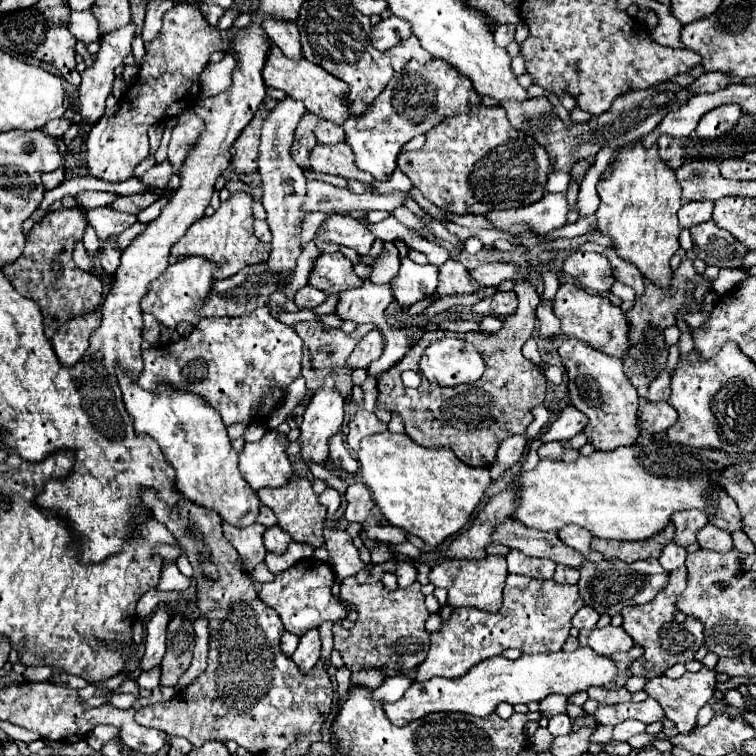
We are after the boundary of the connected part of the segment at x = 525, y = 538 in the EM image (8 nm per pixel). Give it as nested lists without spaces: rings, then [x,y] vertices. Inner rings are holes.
[[[516,520],[500,522],[492,532],[494,544],[504,544],[508,548],[516,548],[526,556],[540,556],[552,562],[562,562],[572,568],[580,568],[582,554],[562,544],[556,532],[544,532],[536,528],[528,528]]]

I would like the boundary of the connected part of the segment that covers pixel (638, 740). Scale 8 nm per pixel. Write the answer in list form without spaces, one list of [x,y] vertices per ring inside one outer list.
[[[661,732],[657,736],[649,735],[647,733],[637,734],[630,738],[627,742],[633,749],[642,749],[652,743],[655,739],[667,740],[667,736]]]

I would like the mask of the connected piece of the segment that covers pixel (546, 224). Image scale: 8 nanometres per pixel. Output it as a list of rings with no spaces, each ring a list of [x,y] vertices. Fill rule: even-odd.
[[[558,192],[558,194],[544,194],[542,200],[526,208],[512,208],[506,212],[488,212],[486,220],[500,230],[512,224],[526,224],[536,234],[548,234],[566,224],[566,214],[568,214],[566,194]]]

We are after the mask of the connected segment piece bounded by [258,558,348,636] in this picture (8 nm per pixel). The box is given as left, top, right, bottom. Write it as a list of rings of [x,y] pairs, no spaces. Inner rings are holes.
[[[306,558],[296,562],[290,570],[276,574],[274,582],[262,582],[258,598],[274,608],[278,616],[282,618],[282,624],[288,632],[302,636],[310,628],[318,628],[326,620],[342,620],[346,618],[346,608],[340,604],[340,600],[330,592],[330,586],[334,582],[334,572],[330,564],[320,562],[316,558]]]

